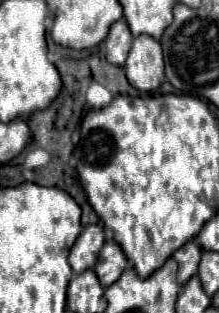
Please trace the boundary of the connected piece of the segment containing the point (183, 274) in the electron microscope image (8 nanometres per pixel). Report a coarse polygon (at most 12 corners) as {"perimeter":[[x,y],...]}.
{"perimeter":[[188,241],[172,257],[178,261],[178,283],[184,285],[200,263],[202,249]]}

